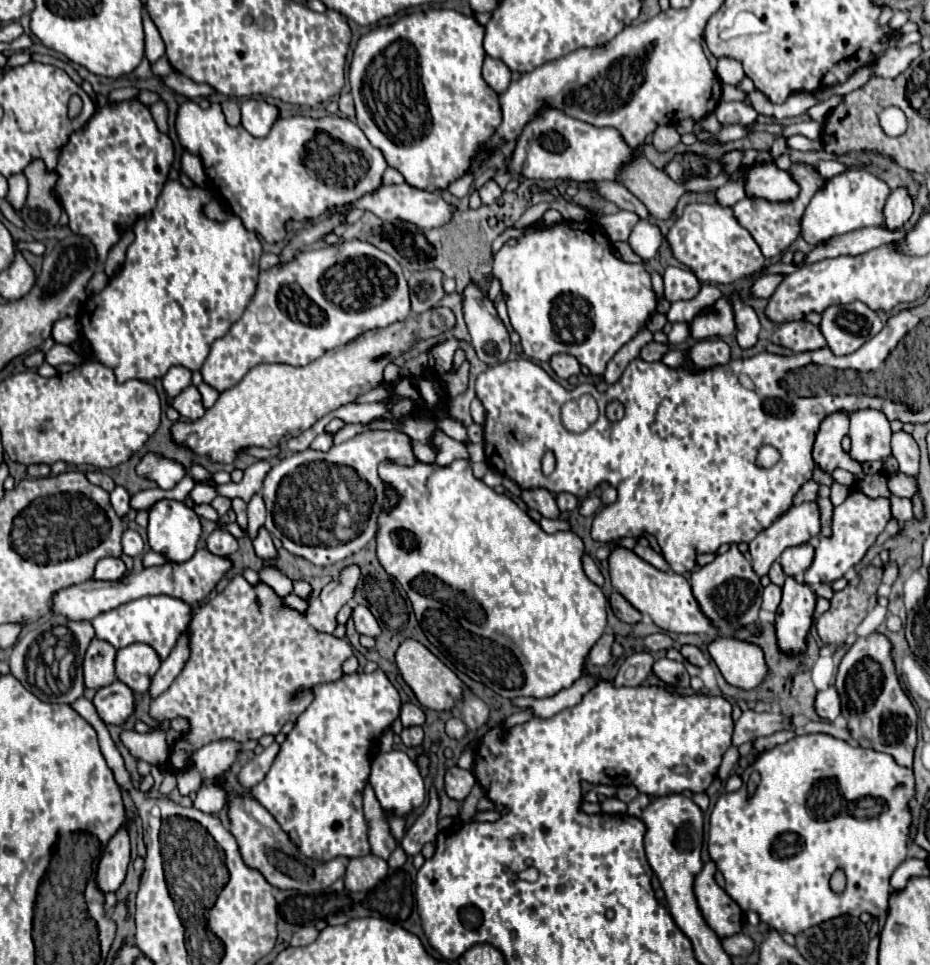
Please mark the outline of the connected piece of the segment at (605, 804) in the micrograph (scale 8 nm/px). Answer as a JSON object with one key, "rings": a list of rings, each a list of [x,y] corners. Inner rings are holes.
{"rings":[[[606,798],[604,801],[601,802],[601,808],[602,811],[607,814],[627,813],[627,805],[617,798]]]}

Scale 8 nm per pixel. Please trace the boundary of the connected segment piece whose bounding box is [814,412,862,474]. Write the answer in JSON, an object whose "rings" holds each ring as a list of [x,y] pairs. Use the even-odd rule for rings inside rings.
{"rings":[[[828,414],[820,422],[820,430],[814,444],[814,462],[824,470],[832,472],[834,468],[844,468],[852,474],[862,472],[862,464],[854,462],[840,446],[840,440],[848,434],[850,416],[848,414]]]}

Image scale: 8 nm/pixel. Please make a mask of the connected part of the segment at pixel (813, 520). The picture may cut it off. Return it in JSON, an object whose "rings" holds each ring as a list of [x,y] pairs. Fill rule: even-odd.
{"rings":[[[804,502],[790,508],[782,518],[778,518],[770,528],[762,530],[750,542],[752,566],[758,576],[766,576],[770,566],[780,558],[780,554],[790,548],[810,540],[810,536],[820,534],[820,512],[816,502]]]}

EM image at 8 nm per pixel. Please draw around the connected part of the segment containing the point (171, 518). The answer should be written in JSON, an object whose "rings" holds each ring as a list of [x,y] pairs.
{"rings":[[[160,500],[150,508],[150,522],[148,522],[148,544],[154,552],[162,554],[168,562],[180,564],[194,556],[198,540],[200,540],[200,520],[192,508],[178,500]]]}

